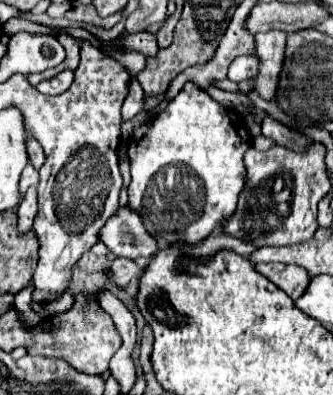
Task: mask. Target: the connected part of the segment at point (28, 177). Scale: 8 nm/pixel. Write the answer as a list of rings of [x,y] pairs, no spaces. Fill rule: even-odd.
[[[28,162],[28,166],[24,168],[22,176],[20,176],[20,196],[24,198],[24,192],[30,188],[30,186],[36,186],[40,182],[38,178],[38,170]]]

